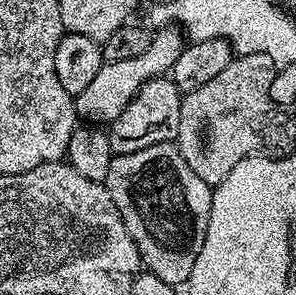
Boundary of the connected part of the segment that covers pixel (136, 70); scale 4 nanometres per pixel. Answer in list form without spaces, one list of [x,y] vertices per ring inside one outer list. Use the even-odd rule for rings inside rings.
[[[164,26],[168,28],[155,29],[150,46],[142,54],[125,60],[105,62],[98,70],[98,74],[82,90],[82,94],[74,97],[76,101],[76,114],[81,121],[92,126],[108,126],[113,120],[126,110],[126,106],[138,94],[138,90],[155,76],[171,73],[174,62],[178,62],[178,54],[182,54],[186,37],[179,27]]]

